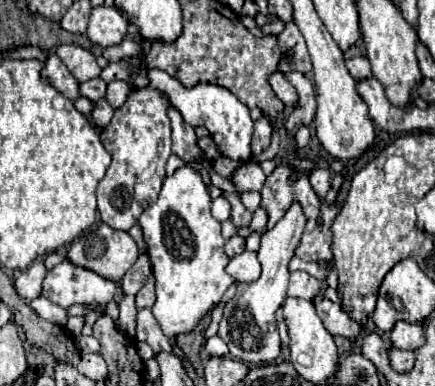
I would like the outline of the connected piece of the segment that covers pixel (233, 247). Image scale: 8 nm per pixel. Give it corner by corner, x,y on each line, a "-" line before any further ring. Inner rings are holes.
234,235
232,239
228,239
228,241
226,241
224,251
226,251
226,255
228,255
230,259
232,259
232,257
236,257
236,255
240,255
240,253
244,251
244,239
242,239
242,237
238,237
238,235

